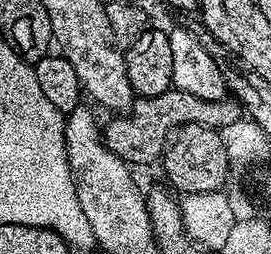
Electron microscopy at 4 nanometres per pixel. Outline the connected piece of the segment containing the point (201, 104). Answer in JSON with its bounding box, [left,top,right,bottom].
[102,87,240,166]

